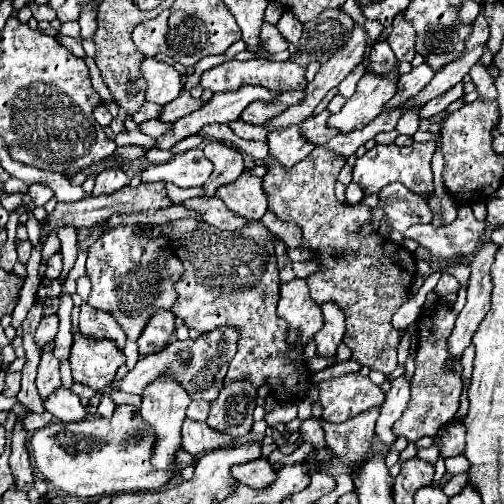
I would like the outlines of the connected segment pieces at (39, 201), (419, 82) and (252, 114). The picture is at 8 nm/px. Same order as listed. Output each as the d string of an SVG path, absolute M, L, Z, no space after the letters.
M35 184L35 190L33 192L27 192L31 196L31 202L35 206L45 206L45 202L53 196L53 190L49 190L47 186L41 186L41 184Z
M427 62L419 64L417 68L413 68L407 74L401 74L399 84L397 84L397 94L385 104L385 108L397 108L397 106L401 106L407 98L411 98L417 92L421 92L431 82L433 76L435 76L435 72L433 72L433 68Z
M291 90L291 92L285 92L271 102L251 102L243 110L241 120L249 122L249 124L267 124L271 118L279 116L289 106L295 106L297 102L301 102L303 96L305 96L305 90Z

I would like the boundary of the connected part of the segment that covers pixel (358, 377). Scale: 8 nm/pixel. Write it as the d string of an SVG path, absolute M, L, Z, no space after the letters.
M359 372L331 378L319 384L319 402L323 408L323 420L345 422L373 406L383 404L385 392L373 384L369 376Z

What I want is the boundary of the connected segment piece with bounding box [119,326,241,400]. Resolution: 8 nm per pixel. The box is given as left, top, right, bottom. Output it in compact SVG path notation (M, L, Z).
M225 326L225 330L211 330L209 334L201 334L197 340L191 340L191 338L185 342L175 340L159 354L149 354L143 360L139 360L137 366L131 372L127 372L127 376L121 380L119 390L131 392L131 394L141 394L141 390L145 390L145 386L149 386L149 382L153 382L161 376L173 376L173 378L177 378L177 382L181 382L181 386L193 400L213 400L213 398L217 398L217 394L223 386L223 378L227 374L229 362L233 360L235 352L237 352L239 336L241 334L237 334L237 330Z

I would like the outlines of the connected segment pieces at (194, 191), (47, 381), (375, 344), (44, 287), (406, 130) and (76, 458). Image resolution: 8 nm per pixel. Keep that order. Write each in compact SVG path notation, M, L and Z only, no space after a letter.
M168 182L165 185L167 196L174 204L182 203L184 200L192 197L203 196L203 187L181 188L175 184Z
M43 352L39 370L37 370L37 390L39 396L45 400L53 390L61 388L61 376L59 376L59 360L53 356L53 352Z
M317 146L303 162L293 168L281 166L271 154L265 158L267 174L263 176L263 188L267 192L269 210L283 222L293 222L301 228L301 248L309 250L319 270L305 278L309 294L317 304L335 302L347 316L347 332L343 344L351 350L351 360L391 374L397 368L399 330L393 328L391 318L399 306L409 300L409 290L417 274L415 256L383 238L379 232L369 236L361 234L361 228L371 220L371 208L363 204L341 204L333 194L337 174L345 164L345 158Z
M44 278L41 286L37 290L37 295L41 299L57 298L62 291L62 286L57 279L49 280Z
M411 108L411 110L407 110L401 118L399 118L399 124L397 124L397 132L399 134L413 136L415 132L417 132L417 128L419 128L419 118L417 116L413 116L417 112L417 108Z
M117 406L111 418L49 424L31 436L29 446L41 478L65 494L75 498L93 498L103 494L115 496L125 492L157 490L175 474L175 470L183 470L193 464L193 456L181 448L173 468L155 470L149 464L153 448L153 436L149 436L149 432L149 426L141 420L135 406Z

